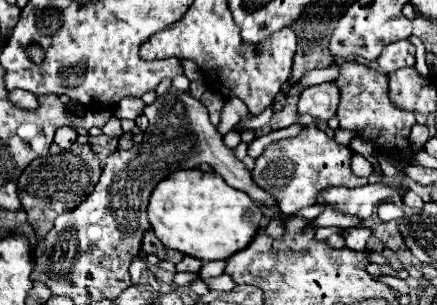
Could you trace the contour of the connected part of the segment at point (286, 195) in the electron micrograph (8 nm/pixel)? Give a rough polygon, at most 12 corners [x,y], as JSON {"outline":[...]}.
{"outline":[[316,124],[268,144],[252,180],[266,218],[312,206],[328,186],[364,186],[352,150]]}

